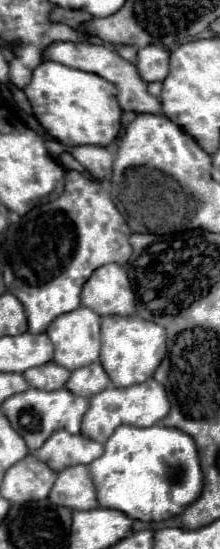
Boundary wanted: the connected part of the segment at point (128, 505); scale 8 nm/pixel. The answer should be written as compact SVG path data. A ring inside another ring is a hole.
M118 426L116 432L108 438L104 446L104 454L98 460L94 460L88 466L88 470L94 478L98 504L102 508L118 508L120 512L126 512L126 516L130 516L132 520L142 520L142 522L162 522L184 512L186 506L198 500L204 484L194 440L182 430L166 428L166 426L150 426L150 428Z

